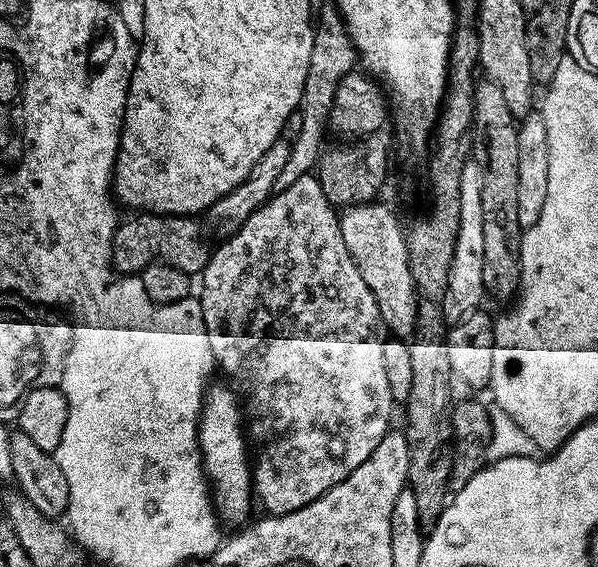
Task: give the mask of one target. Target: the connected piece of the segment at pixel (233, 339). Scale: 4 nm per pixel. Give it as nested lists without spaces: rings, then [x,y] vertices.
[[[310,174],[310,175],[306,175],[306,176],[305,176],[305,177],[301,177],[301,178],[300,178],[300,179],[298,179],[298,180],[297,180],[297,181],[293,181],[293,185],[289,185],[289,189],[285,189],[285,190],[284,190],[284,191],[275,191],[275,192],[274,192],[274,194],[273,194],[273,195],[272,195],[272,196],[271,196],[271,198],[270,198],[270,199],[269,199],[269,200],[267,200],[267,202],[266,202],[266,203],[265,203],[265,204],[263,204],[263,206],[262,206],[262,207],[259,207],[259,208],[257,208],[257,209],[256,209],[256,210],[255,210],[255,212],[254,212],[254,213],[253,213],[253,214],[252,214],[252,215],[251,215],[251,216],[250,216],[250,217],[248,217],[248,219],[247,219],[247,220],[246,220],[246,221],[244,221],[244,223],[243,223],[243,224],[241,224],[241,226],[239,226],[239,227],[238,227],[238,230],[236,230],[236,231],[235,231],[235,232],[234,232],[234,233],[233,233],[233,234],[230,234],[230,235],[229,235],[229,236],[231,236],[231,237],[230,237],[230,238],[229,238],[229,239],[227,239],[227,240],[225,240],[225,241],[224,241],[224,243],[223,243],[223,244],[221,244],[221,245],[220,245],[220,247],[219,247],[219,248],[217,248],[217,249],[216,249],[216,251],[215,251],[215,248],[214,248],[214,250],[212,250],[212,251],[211,251],[211,252],[210,252],[210,255],[209,255],[209,258],[208,258],[208,261],[207,261],[207,263],[206,263],[206,265],[204,265],[204,267],[203,267],[203,270],[202,270],[202,272],[201,272],[201,280],[202,280],[202,279],[203,279],[203,288],[201,288],[201,289],[200,289],[200,291],[199,291],[199,292],[198,292],[198,291],[197,291],[197,298],[198,298],[198,300],[199,300],[199,304],[200,304],[200,305],[201,305],[201,313],[202,313],[202,314],[203,314],[203,320],[204,320],[204,321],[205,321],[205,329],[206,329],[206,330],[207,330],[207,336],[208,336],[208,337],[209,337],[209,349],[213,349],[213,357],[214,357],[214,358],[215,358],[215,361],[216,361],[216,364],[217,364],[217,367],[218,367],[218,370],[220,370],[220,369],[221,369],[221,370],[223,370],[223,371],[224,371],[224,373],[225,373],[225,374],[227,374],[227,375],[228,375],[228,377],[229,377],[229,378],[231,378],[231,379],[232,379],[232,381],[231,381],[231,380],[230,380],[230,382],[231,382],[231,383],[232,383],[232,384],[234,384],[234,386],[235,386],[235,387],[236,387],[236,388],[237,388],[237,391],[238,391],[238,394],[239,394],[239,395],[240,395],[240,396],[241,396],[241,399],[242,399],[242,402],[243,402],[243,403],[244,403],[244,404],[245,404],[245,427],[246,427],[246,430],[247,430],[247,431],[248,431],[248,432],[249,432],[249,435],[250,435],[250,438],[251,438],[251,439],[252,439],[252,440],[253,440],[253,443],[254,443],[254,439],[253,439],[253,438],[255,438],[255,443],[256,443],[256,445],[257,445],[257,446],[259,446],[259,460],[257,460],[257,461],[256,461],[256,460],[254,460],[254,463],[253,463],[253,491],[254,491],[254,494],[255,494],[255,495],[256,495],[256,496],[257,496],[257,499],[258,499],[258,502],[259,502],[259,499],[260,499],[260,501],[261,501],[261,502],[263,502],[263,507],[264,507],[264,509],[265,509],[265,510],[267,510],[267,511],[264,511],[264,512],[266,512],[266,514],[267,514],[267,515],[268,515],[268,516],[272,516],[272,515],[288,515],[288,514],[289,514],[289,513],[293,513],[293,512],[294,512],[294,511],[296,511],[296,510],[297,510],[297,509],[301,509],[301,508],[302,508],[302,507],[304,507],[304,506],[305,506],[305,505],[309,505],[309,504],[310,504],[310,503],[312,503],[312,502],[313,502],[313,501],[317,501],[317,497],[321,497],[321,496],[322,496],[322,495],[323,495],[323,494],[325,494],[325,493],[326,493],[326,491],[328,491],[328,490],[329,490],[329,489],[333,489],[333,485],[337,485],[337,484],[338,484],[338,483],[340,483],[340,482],[341,482],[341,481],[345,481],[345,477],[349,477],[349,473],[353,473],[353,469],[357,469],[357,465],[361,465],[361,461],[365,461],[365,457],[369,457],[369,453],[373,453],[373,449],[377,449],[377,445],[378,445],[378,444],[379,444],[379,442],[380,442],[380,441],[381,441],[381,437],[385,437],[385,436],[386,436],[386,435],[387,435],[387,432],[388,432],[388,430],[389,430],[389,428],[390,428],[390,427],[391,427],[391,426],[392,426],[392,423],[391,423],[391,407],[392,407],[392,408],[393,408],[393,400],[392,400],[392,397],[391,397],[391,394],[390,394],[390,393],[389,393],[389,380],[387,380],[387,377],[386,377],[386,374],[385,374],[385,345],[386,345],[386,344],[387,344],[387,341],[388,341],[388,338],[389,338],[389,332],[388,332],[388,330],[387,330],[387,328],[386,328],[386,327],[384,327],[384,326],[383,326],[383,318],[382,318],[382,317],[381,317],[381,309],[377,309],[377,301],[376,301],[376,300],[375,300],[375,298],[374,298],[374,297],[373,297],[373,293],[372,293],[372,292],[371,292],[371,290],[370,290],[370,289],[369,289],[369,285],[365,285],[365,277],[361,277],[361,273],[360,273],[360,272],[359,272],[359,270],[358,270],[358,269],[357,269],[357,265],[356,265],[356,264],[355,264],[355,262],[354,262],[354,261],[353,261],[353,257],[352,257],[352,256],[351,256],[351,254],[350,254],[350,253],[349,253],[349,249],[348,249],[348,248],[347,248],[347,246],[346,246],[346,245],[345,245],[345,237],[341,237],[341,225],[340,225],[340,224],[339,224],[339,215],[338,215],[338,214],[337,214],[337,211],[336,211],[336,208],[334,208],[334,207],[332,207],[332,206],[331,206],[331,202],[329,202],[329,201],[328,201],[328,200],[327,200],[327,198],[326,198],[326,197],[325,197],[325,193],[324,193],[324,192],[323,192],[323,190],[322,190],[322,189],[321,189],[321,185],[320,185],[320,184],[319,184],[319,180],[318,180],[318,178],[316,178],[316,176],[315,176],[315,175],[314,175],[314,174]]]

